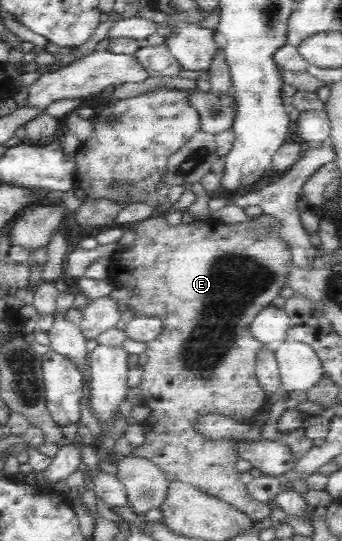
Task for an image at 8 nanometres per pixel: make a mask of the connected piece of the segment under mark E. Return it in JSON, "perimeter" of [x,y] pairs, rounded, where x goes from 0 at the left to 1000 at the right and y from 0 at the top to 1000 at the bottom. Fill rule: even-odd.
{"perimeter":[[[471,396],[365,421],[398,431],[395,451],[374,464],[351,460],[333,473],[322,475],[313,518],[327,521],[330,532],[368,530],[395,538],[392,549],[363,555],[354,560],[360,567],[383,569],[395,577],[395,584],[450,584],[474,590],[474,614],[468,614],[462,625],[430,632],[424,638],[430,669],[418,677],[415,699],[406,710],[415,726],[415,747],[436,754],[439,763],[439,769],[415,780],[418,787],[427,789],[427,795],[421,795],[427,813],[421,813],[415,824],[395,828],[377,843],[421,847],[444,854],[480,876],[485,889],[520,889],[564,896],[599,913],[626,915],[629,921],[649,922],[652,928],[673,932],[690,943],[708,945],[737,963],[760,965],[795,950],[798,935],[737,922],[722,909],[722,898],[699,891],[699,872],[690,865],[690,854],[699,852],[699,845],[693,843],[693,813],[684,810],[602,810],[602,806],[579,799],[579,793],[567,786],[591,769],[602,769],[602,765],[643,765],[643,769],[678,773],[678,776],[690,776],[696,782],[734,784],[743,765],[781,745],[778,726],[760,713],[751,691],[746,689],[751,651],[772,636],[740,623],[731,601],[743,588],[754,584],[754,579],[781,566],[789,566],[795,555],[807,547],[819,547],[825,532],[839,529],[839,503],[848,490],[854,490],[848,457],[822,442],[813,409],[798,399],[778,396],[705,412],[658,412],[614,401],[596,407],[567,407],[550,414],[526,412],[520,418],[497,418],[482,405],[482,397]]]}

